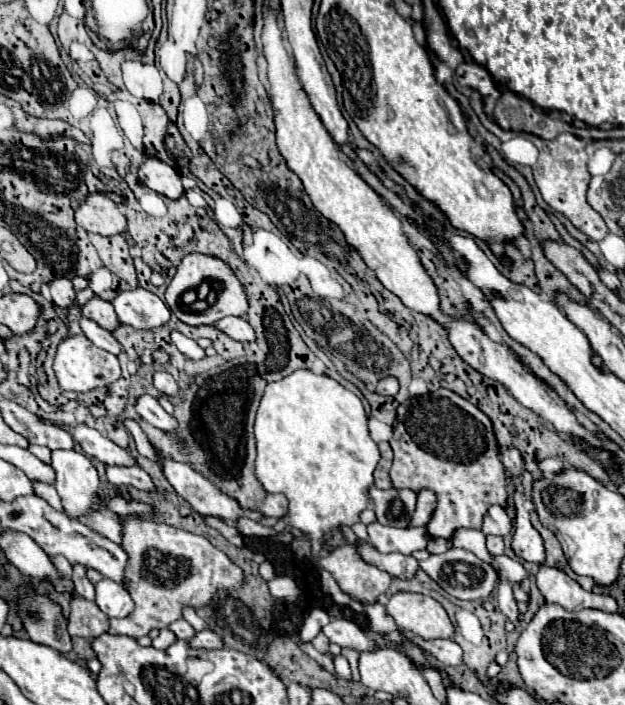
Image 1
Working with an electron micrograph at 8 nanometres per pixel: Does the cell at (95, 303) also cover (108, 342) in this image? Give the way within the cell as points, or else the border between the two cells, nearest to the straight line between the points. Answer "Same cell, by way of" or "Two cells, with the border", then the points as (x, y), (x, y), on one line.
Two cells, with the border (82, 317), (90, 318), (101, 328), (113, 333)

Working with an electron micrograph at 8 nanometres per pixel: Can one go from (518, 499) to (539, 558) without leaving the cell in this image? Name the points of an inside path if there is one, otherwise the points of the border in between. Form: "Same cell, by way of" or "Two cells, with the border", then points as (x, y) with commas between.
Same cell, by way of (526, 529)

